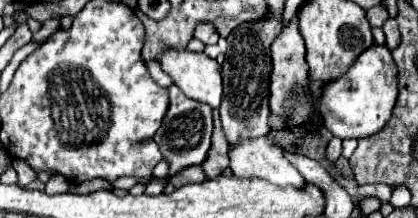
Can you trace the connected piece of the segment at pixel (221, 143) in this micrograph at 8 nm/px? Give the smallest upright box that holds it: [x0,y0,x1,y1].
[202,110,228,178]

